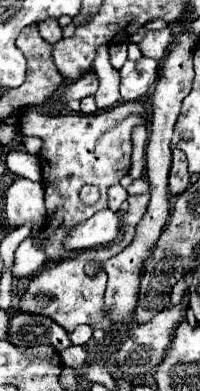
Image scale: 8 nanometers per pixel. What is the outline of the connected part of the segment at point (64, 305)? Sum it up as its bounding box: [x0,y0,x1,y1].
[19,191,150,333]

